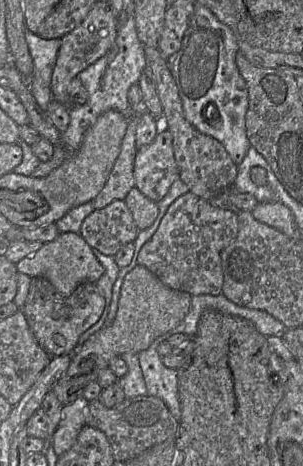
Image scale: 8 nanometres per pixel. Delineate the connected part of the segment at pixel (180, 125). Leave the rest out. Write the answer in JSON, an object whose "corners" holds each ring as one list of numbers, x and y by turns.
{"corners":[[144,46,147,66,151,69,163,109,163,127,171,132,173,151,179,171,179,178,188,186,189,192,211,200,231,188,238,174,236,165,224,147,214,138,197,131,185,118,182,101,173,79,168,61,158,48]]}

